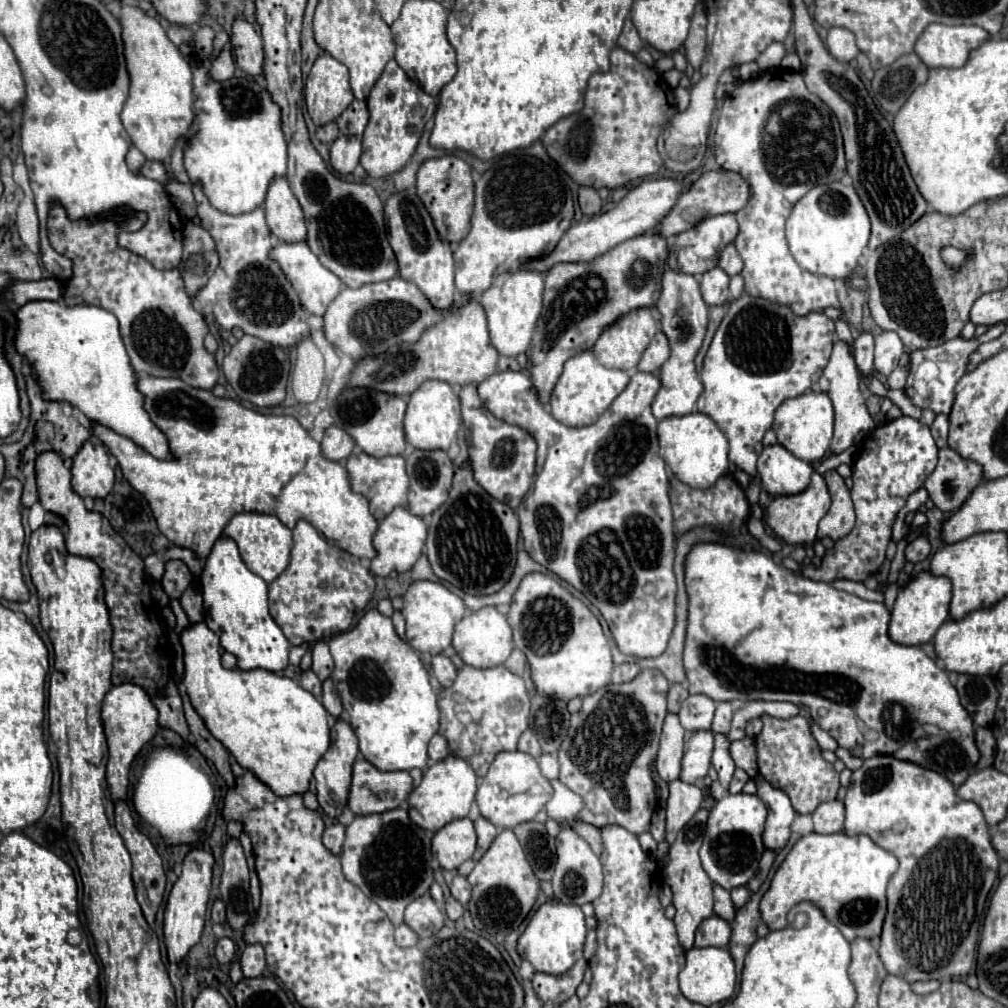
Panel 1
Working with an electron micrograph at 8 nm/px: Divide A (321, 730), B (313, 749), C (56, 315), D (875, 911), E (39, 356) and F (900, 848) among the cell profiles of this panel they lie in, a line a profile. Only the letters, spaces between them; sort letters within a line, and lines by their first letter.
A B
C E
D
F

